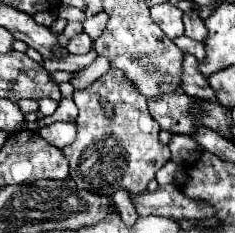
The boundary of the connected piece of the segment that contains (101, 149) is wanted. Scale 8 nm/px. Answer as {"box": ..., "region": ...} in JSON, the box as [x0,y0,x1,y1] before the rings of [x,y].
{"box":[62,70,170,196],"region":[[[108,70],[88,88],[76,90],[74,102],[80,110],[76,118],[78,138],[70,148],[62,150],[70,162],[70,178],[78,188],[100,196],[110,196],[110,192],[120,188],[144,192],[156,170],[170,160],[168,146],[158,142],[160,126],[150,116],[146,98],[140,96],[122,72]]]}

